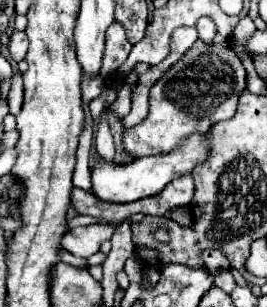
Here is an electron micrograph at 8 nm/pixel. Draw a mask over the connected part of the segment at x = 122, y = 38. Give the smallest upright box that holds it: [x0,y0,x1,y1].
[102,22,132,76]

